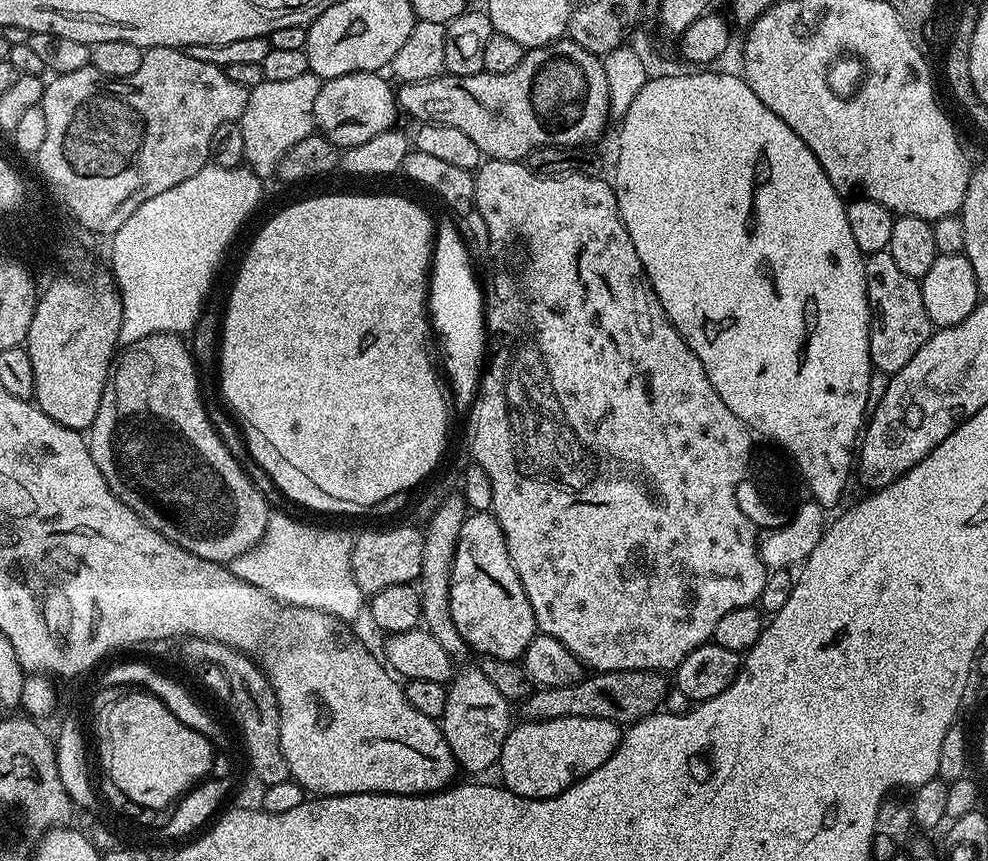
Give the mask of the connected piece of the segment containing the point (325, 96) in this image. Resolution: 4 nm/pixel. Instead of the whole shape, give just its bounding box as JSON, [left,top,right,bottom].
[314,72,398,150]

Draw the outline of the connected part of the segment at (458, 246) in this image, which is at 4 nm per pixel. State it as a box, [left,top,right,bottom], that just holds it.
[428,214,487,412]

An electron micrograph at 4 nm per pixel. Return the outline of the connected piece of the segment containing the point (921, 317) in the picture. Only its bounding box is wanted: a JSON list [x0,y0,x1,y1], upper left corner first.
[865,252,934,374]

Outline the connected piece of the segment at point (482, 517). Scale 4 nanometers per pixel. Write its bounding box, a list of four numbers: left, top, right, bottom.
[449,512,538,661]

